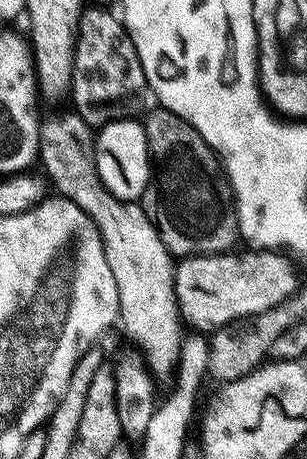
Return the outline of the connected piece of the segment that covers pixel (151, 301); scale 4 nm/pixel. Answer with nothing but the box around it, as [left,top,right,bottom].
[38,113,182,377]

